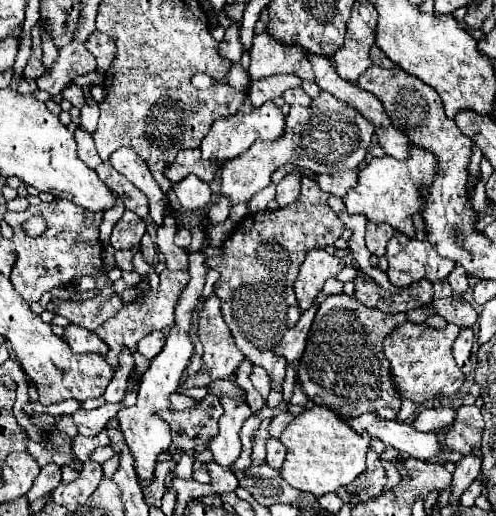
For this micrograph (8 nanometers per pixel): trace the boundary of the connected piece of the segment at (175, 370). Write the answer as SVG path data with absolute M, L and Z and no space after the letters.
M192 251L190 253L190 281L186 285L186 289L180 293L180 301L176 305L176 323L166 339L164 349L152 359L148 371L142 375L142 383L140 383L140 393L138 393L138 401L134 407L126 407L122 411L118 411L118 421L120 421L120 429L126 437L126 443L134 455L134 467L136 467L136 475L140 479L140 483L146 487L152 483L154 479L154 465L160 453L164 453L172 439L170 439L170 427L166 425L166 421L162 421L156 413L162 409L170 409L170 395L178 391L180 383L182 383L182 375L190 365L190 359L194 355L194 343L190 339L190 317L192 311L200 305L202 299L202 289L206 283L206 273L208 273L208 265L206 265L206 253L200 251Z

